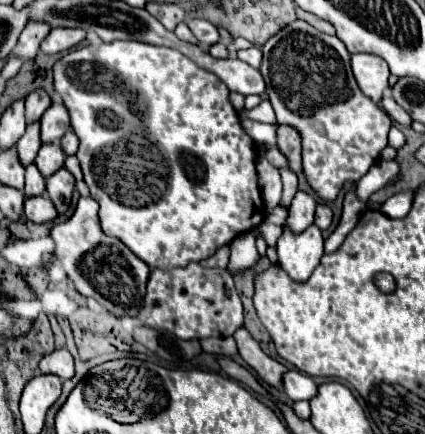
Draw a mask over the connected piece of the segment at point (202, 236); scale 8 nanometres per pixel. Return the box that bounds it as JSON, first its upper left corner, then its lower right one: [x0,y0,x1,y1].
[54,42,264,270]

